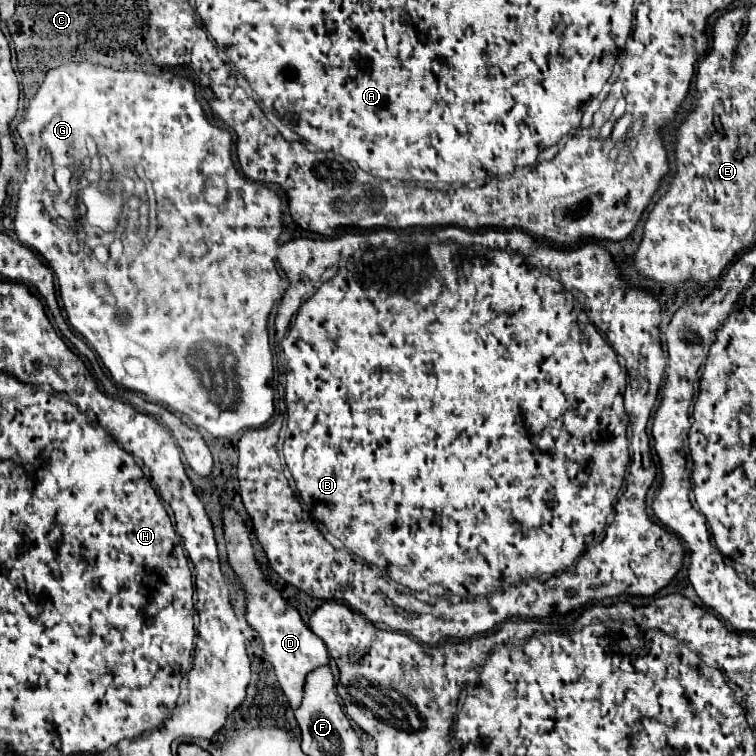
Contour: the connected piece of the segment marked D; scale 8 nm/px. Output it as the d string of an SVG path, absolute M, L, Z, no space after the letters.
M224 508L222 516L224 516L224 538L226 538L226 548L228 548L228 562L232 570L238 574L246 590L246 620L260 634L264 652L274 666L278 684L284 690L292 710L296 710L302 702L306 676L320 666L328 666L328 660L330 660L328 650L324 642L302 622L298 610L292 608L286 600L282 600L282 596L264 580L264 574L260 572L260 566L254 560L252 542L250 542L250 536L246 532L242 518L230 508Z

